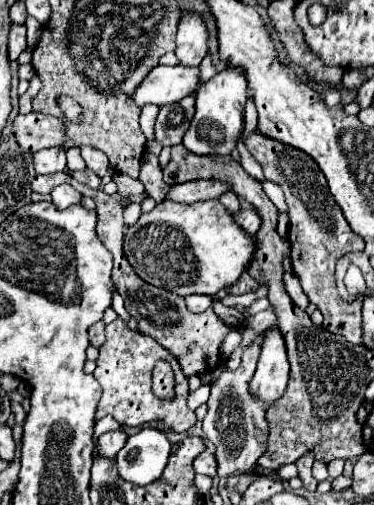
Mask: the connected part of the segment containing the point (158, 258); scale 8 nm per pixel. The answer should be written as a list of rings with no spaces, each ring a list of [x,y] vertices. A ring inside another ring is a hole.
[[[217,199],[193,205],[163,201],[153,211],[141,213],[139,221],[125,229],[123,251],[145,283],[175,291],[181,297],[193,293],[215,295],[219,289],[233,285],[247,269],[255,239],[235,225],[233,215]]]

